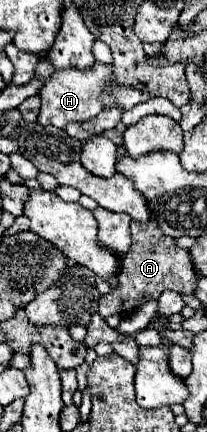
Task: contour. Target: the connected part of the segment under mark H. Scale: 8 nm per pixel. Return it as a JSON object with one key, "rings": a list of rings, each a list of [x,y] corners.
{"rings":[[[93,64],[93,68],[85,68],[85,70],[79,70],[79,68],[55,70],[49,84],[45,84],[45,88],[41,88],[41,92],[39,92],[39,96],[41,96],[39,124],[65,128],[65,124],[89,120],[105,108],[131,110],[139,102],[149,100],[149,96],[139,94],[133,88],[115,88],[113,94],[105,94],[103,86],[105,86],[105,80],[109,80],[109,72],[111,72],[111,66],[107,66],[107,64]]]}

